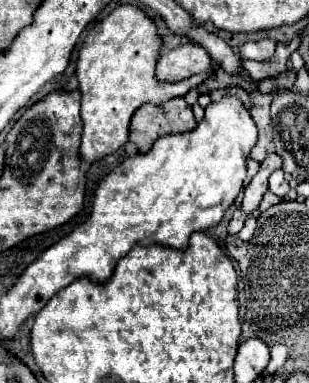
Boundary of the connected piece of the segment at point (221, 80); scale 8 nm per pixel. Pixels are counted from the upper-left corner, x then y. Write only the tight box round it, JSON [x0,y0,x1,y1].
[198,69,254,93]

